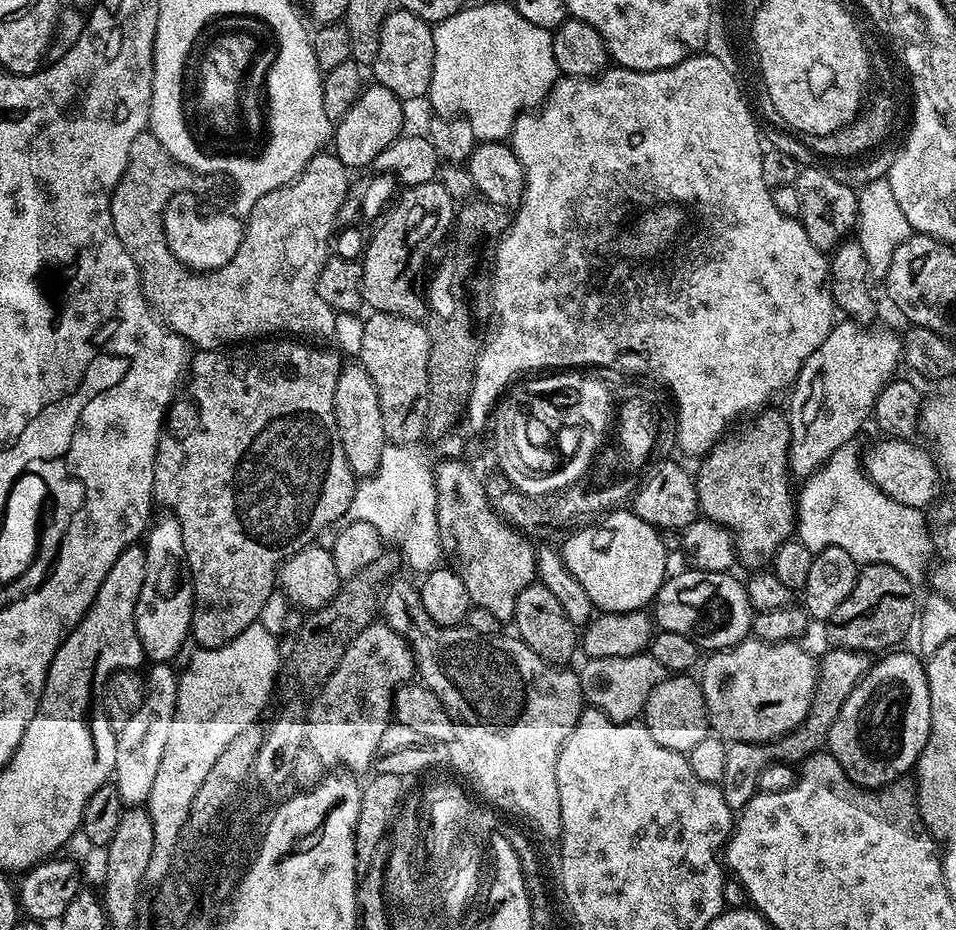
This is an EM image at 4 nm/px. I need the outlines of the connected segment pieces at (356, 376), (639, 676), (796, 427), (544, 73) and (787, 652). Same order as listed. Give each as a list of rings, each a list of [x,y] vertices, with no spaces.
[[[345,363],[341,367],[340,377],[334,390],[334,410],[338,438],[346,454],[348,469],[357,478],[371,476],[378,470],[379,459],[386,441],[382,430],[382,410],[378,406],[378,390],[363,364]]]
[[[650,654],[627,656],[626,658],[591,658],[583,661],[584,669],[579,669],[580,690],[585,701],[591,707],[604,712],[612,720],[624,724],[627,720],[637,719],[643,713],[646,702],[650,698],[650,690],[658,686],[666,678],[664,668],[654,662]]]
[[[839,321],[833,325],[822,346],[801,366],[788,396],[790,406],[786,408],[791,426],[788,467],[793,477],[807,479],[829,460],[830,454],[851,443],[867,418],[869,421],[873,415],[877,397],[895,377],[903,361],[903,339],[898,332],[878,325],[864,327],[855,321]]]
[[[511,2],[504,4],[476,4],[465,6],[460,11],[454,13],[450,18],[439,21],[433,27],[434,34],[434,70],[430,78],[430,90],[427,99],[432,100],[432,108],[436,114],[460,114],[463,119],[474,130],[477,141],[480,142],[504,142],[511,137],[512,127],[519,116],[529,110],[535,109],[537,106],[543,105],[548,99],[549,92],[556,85],[558,77],[561,75],[558,70],[558,62],[554,62],[554,42],[552,41],[552,32],[542,26],[534,26],[534,22],[526,22],[526,18],[522,18],[522,14],[518,14],[518,10]]]
[[[749,638],[743,640],[741,644],[734,645],[733,648],[713,651],[709,655],[712,657],[705,662],[704,669],[702,664],[698,672],[711,731],[725,742],[738,744],[766,744],[796,731],[800,723],[808,717],[818,679],[817,657],[812,657],[802,645],[800,642],[767,644]]]

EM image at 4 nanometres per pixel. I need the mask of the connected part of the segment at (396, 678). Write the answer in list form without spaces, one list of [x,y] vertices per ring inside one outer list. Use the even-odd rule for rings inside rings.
[[[374,622],[350,642],[342,662],[315,693],[316,701],[307,709],[307,747],[318,754],[328,770],[364,772],[376,762],[382,734],[393,723],[392,699],[401,684],[417,675],[412,645],[386,622]]]

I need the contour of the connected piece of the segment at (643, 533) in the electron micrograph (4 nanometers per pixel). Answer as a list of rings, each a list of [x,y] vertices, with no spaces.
[[[609,511],[597,532],[580,528],[562,544],[566,570],[582,582],[582,590],[590,594],[590,602],[601,613],[635,612],[651,605],[670,572],[664,540],[660,537],[663,535],[652,524],[642,522],[635,512],[620,511]]]

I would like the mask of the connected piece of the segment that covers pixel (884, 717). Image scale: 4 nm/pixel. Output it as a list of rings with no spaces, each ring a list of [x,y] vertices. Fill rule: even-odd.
[[[892,650],[881,655],[877,659],[880,661],[877,664],[875,661],[869,667],[850,698],[846,698],[826,741],[827,751],[832,753],[845,774],[862,788],[879,790],[911,773],[920,759],[921,750],[926,746],[930,730],[930,690],[926,664],[919,655],[911,656],[908,652],[900,651],[904,650]]]

